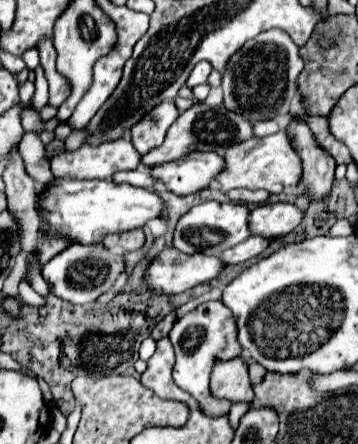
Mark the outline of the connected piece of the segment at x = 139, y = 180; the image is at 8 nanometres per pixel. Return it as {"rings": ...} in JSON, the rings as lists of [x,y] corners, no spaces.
{"rings":[[[136,168],[130,172],[116,172],[114,182],[128,182],[134,186],[142,186],[146,190],[154,190],[158,186],[158,180],[154,180],[146,168]]]}

